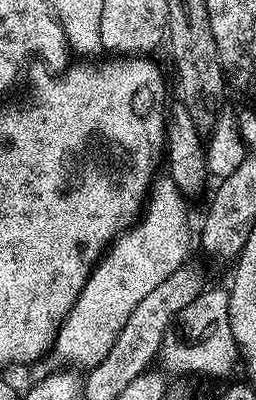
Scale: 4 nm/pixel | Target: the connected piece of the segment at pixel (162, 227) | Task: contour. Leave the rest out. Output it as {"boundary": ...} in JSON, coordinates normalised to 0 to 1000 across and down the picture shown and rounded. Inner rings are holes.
{"boundary":[[[668,443],[637,445],[598,455],[539,553],[453,590],[359,670],[328,720],[227,823],[211,873],[164,900],[191,930],[238,925],[242,910],[281,923],[383,915],[414,883],[430,883],[461,833],[477,833],[477,813],[492,813],[539,753],[555,753],[570,733],[602,733],[602,723],[617,723],[680,673],[719,665],[738,645],[727,498]]]}

